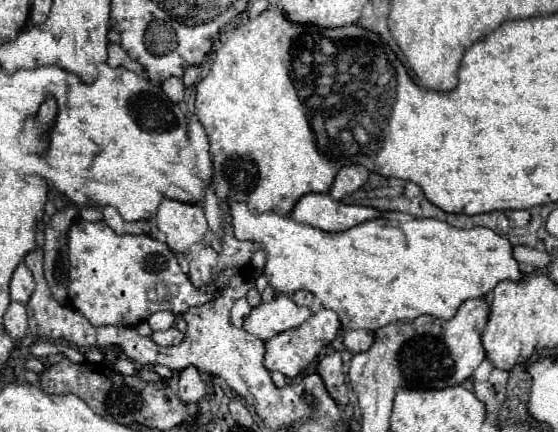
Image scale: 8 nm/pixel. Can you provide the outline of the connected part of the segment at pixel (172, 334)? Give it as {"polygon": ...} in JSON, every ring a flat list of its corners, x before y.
{"polygon":[[169,328,169,330,163,330,163,332,153,332,151,338,159,346,173,346,173,344,177,344,177,342,183,340,183,334,177,328]]}

